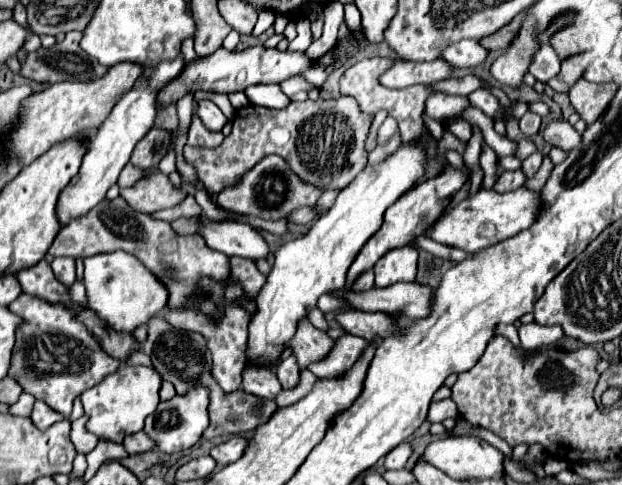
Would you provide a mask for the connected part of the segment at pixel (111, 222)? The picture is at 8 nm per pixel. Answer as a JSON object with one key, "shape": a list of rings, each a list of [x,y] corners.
{"shape":[[[115,198],[111,202],[103,200],[85,216],[65,224],[53,240],[49,254],[85,258],[113,250],[125,250],[133,254],[157,276],[157,280],[169,292],[167,308],[179,308],[179,304],[183,304],[183,300],[191,296],[191,292],[195,292],[195,284],[199,284],[199,278],[207,276],[211,276],[211,280],[219,280],[219,284],[227,284],[227,300],[239,300],[239,296],[243,296],[243,292],[239,292],[239,284],[231,284],[229,258],[225,254],[207,248],[199,236],[175,236],[167,222],[157,220],[151,214],[133,210],[123,198]]]}

